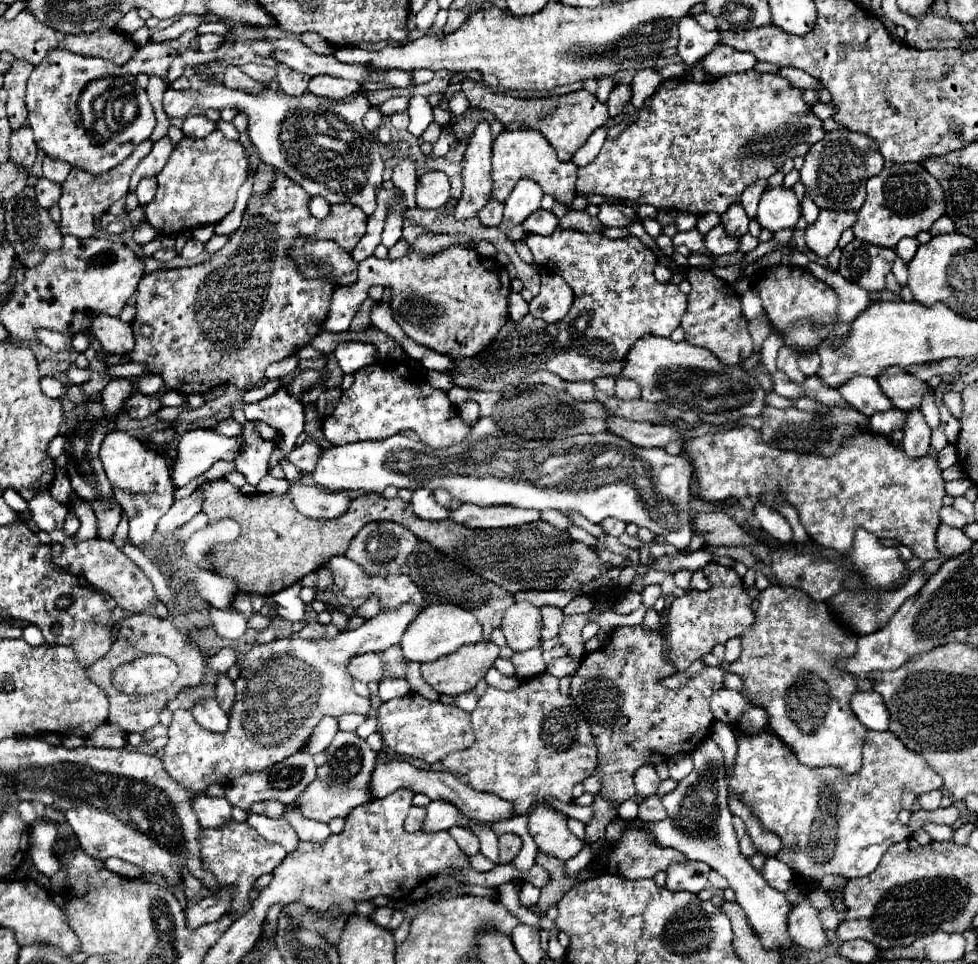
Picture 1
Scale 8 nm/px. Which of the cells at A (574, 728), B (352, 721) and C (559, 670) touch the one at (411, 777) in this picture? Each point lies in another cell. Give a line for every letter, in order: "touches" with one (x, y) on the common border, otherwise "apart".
A: touches (482, 791)
B: apart
C: apart

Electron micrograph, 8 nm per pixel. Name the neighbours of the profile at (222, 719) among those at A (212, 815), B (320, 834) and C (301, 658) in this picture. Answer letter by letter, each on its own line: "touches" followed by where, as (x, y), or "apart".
A: apart
B: apart
C: touches (209, 729)

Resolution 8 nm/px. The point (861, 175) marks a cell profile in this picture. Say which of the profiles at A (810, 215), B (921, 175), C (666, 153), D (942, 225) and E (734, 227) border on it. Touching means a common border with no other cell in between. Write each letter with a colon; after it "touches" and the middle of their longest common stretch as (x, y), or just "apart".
A: touches (813, 201)
B: touches (865, 188)
C: touches (814, 144)
D: apart
E: apart

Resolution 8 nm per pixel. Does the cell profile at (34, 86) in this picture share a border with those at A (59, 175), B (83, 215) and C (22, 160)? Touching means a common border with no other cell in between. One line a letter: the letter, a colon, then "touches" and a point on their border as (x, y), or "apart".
A: touches (58, 160)
B: touches (113, 167)
C: touches (33, 137)

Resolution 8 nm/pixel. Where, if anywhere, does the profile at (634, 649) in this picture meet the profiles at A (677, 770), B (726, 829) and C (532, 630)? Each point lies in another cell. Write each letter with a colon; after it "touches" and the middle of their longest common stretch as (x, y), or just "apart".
A: touches (678, 754)
B: touches (699, 743)
C: apart

